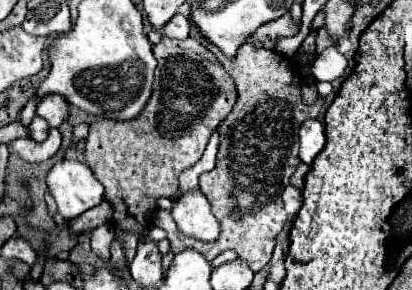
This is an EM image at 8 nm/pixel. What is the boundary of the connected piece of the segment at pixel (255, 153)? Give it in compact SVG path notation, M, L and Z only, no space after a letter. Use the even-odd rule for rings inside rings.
M191 22L191 36L197 38L203 46L207 46L219 58L219 62L225 66L225 70L233 76L233 80L237 84L237 92L239 92L239 100L237 100L235 108L219 126L221 128L221 144L219 144L219 154L217 154L217 166L215 166L215 170L199 176L199 188L207 196L207 200L213 208L213 214L221 222L221 236L215 242L201 242L201 240L185 238L183 234L179 234L170 211L161 208L155 210L153 224L165 230L173 254L193 248L211 262L219 252L231 248L239 254L239 258L249 262L249 268L253 272L259 272L271 260L275 238L279 236L279 232L283 230L283 224L287 220L287 214L281 204L281 192L289 184L291 174L295 172L297 164L301 162L299 160L299 128L305 120L319 116L321 106L323 106L323 96L317 96L317 100L313 104L303 102L301 78L291 69L289 60L285 56L281 56L279 52L267 50L267 48L255 48L251 42L245 42L243 46L239 46L239 54L235 54L235 58L229 60L227 56L223 56L223 52L219 48L211 46L211 42L207 42L207 38L203 38L203 34L199 34L199 30L193 30L193 28L195 28L195 24Z

